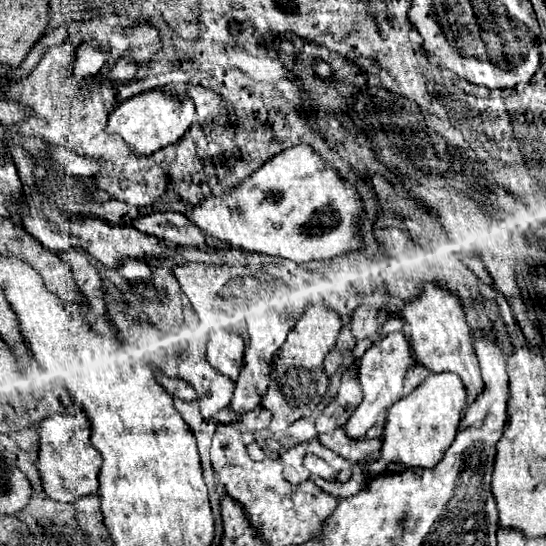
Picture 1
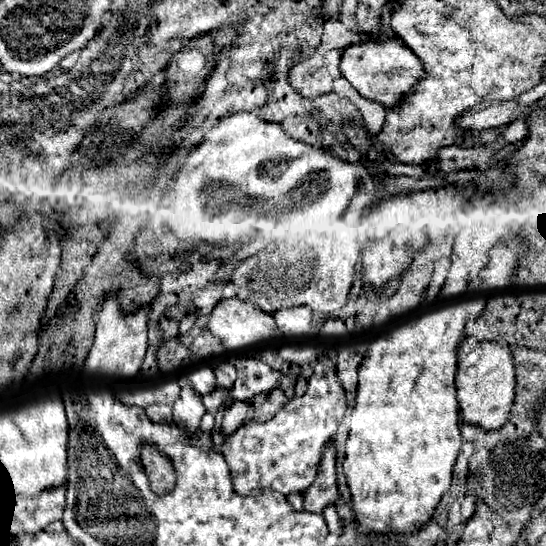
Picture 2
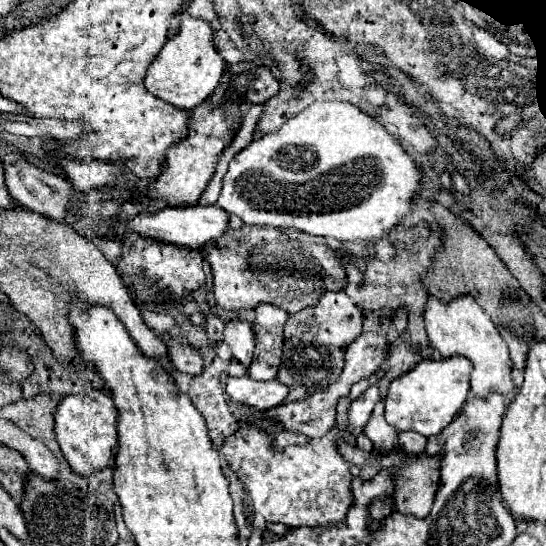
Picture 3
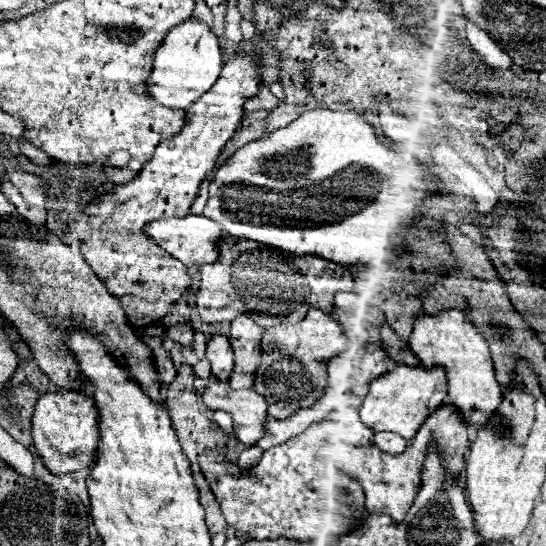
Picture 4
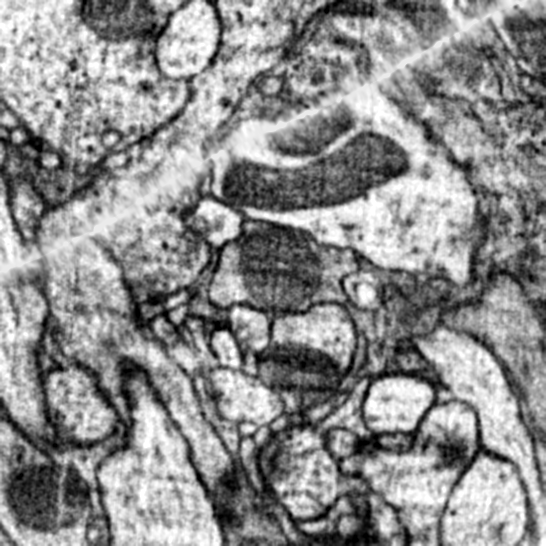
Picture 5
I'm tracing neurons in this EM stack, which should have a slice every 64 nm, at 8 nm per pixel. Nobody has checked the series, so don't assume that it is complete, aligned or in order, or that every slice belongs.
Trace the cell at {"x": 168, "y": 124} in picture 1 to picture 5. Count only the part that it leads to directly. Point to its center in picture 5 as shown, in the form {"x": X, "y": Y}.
{"x": 183, "y": 50}

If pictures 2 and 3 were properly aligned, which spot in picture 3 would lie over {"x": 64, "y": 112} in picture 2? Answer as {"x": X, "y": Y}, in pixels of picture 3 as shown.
{"x": 498, "y": 96}

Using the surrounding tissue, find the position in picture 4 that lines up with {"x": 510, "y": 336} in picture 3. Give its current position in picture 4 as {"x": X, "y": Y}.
{"x": 491, "y": 341}

